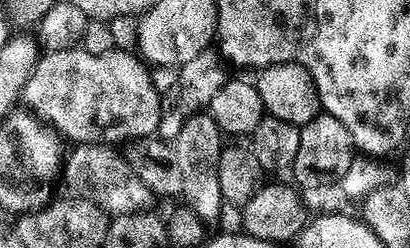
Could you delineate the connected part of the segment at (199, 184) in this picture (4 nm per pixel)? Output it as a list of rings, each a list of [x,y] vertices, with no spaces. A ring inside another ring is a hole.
[[[208,110],[191,114],[182,124],[176,125],[175,131],[177,137],[172,137],[171,143],[183,177],[181,196],[184,203],[191,210],[195,210],[201,220],[216,222],[223,203],[219,186],[219,158],[223,147],[223,134],[219,126],[215,126],[215,118],[211,118]]]

